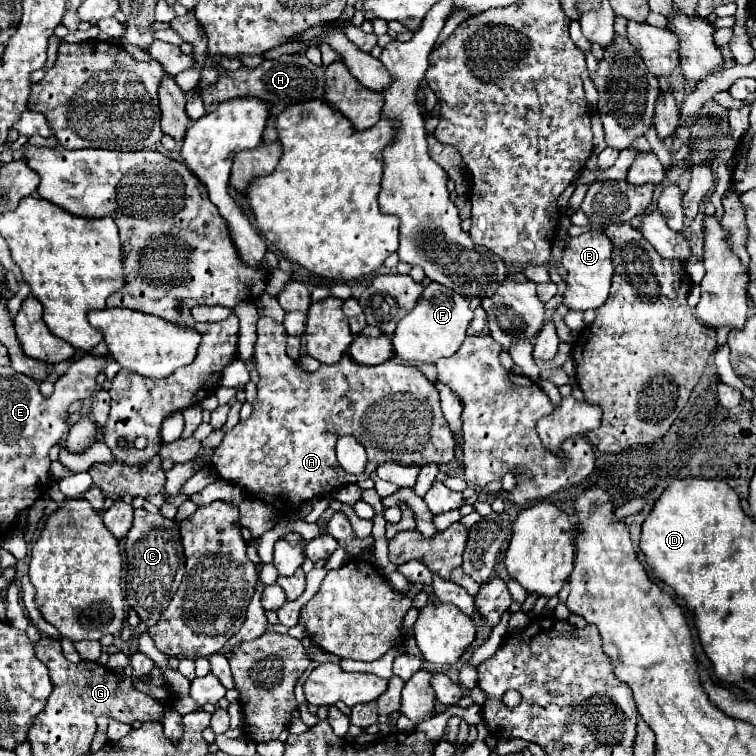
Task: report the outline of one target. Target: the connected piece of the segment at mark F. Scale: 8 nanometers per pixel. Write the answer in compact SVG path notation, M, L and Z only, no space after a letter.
M430 282L416 306L398 322L398 328L392 334L392 344L400 360L406 362L424 362L434 364L440 358L452 356L466 338L466 328L472 322L472 310L464 296L444 288L436 282Z

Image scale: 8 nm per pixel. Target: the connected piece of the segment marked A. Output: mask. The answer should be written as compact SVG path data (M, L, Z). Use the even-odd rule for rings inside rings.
M272 318L258 320L254 358L260 380L256 384L256 402L252 404L252 416L228 430L210 458L214 472L222 480L240 486L252 498L258 498L272 506L278 514L290 514L312 496L332 494L344 484L368 478L382 462L392 460L398 464L424 466L430 462L442 464L454 460L456 440L440 410L438 390L418 368L398 364L396 360L388 360L378 366L360 366L346 354L344 358L340 358L338 364L320 366L316 372L304 372L300 364L288 358L286 336L288 334L282 322L276 322ZM344 434L354 436L368 454L368 464L362 476L350 476L336 460L334 446L336 440Z

